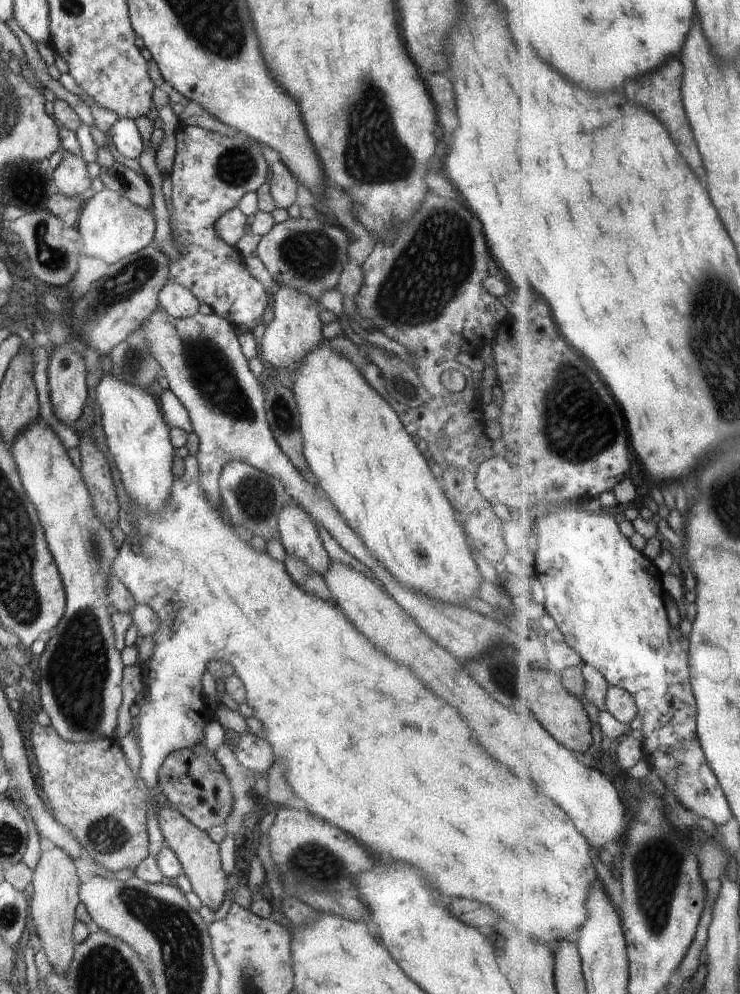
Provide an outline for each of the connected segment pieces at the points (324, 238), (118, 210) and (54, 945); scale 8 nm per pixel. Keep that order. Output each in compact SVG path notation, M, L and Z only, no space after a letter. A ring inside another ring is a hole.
M290 217L281 223L276 223L268 234L261 236L256 249L256 256L271 274L275 282L275 288L278 288L278 286L292 287L318 302L326 291L334 289L337 285L340 273L344 270L345 264L349 260L346 251L348 245L346 234L336 224L324 224L316 218L308 220L302 217Z
M104 189L83 203L76 228L81 234L81 250L84 254L104 260L109 265L155 244L155 220L152 212L111 189Z
M54 847L51 850L46 850L45 852L42 851L40 855L40 859L38 864L36 865L35 870L33 871L33 877L32 877L32 888L33 894L31 895L32 903L29 906L29 929L34 932L34 934L39 936L39 939L41 940L41 950L44 951L44 954L46 955L46 958L49 960L49 963L51 964L51 968L58 974L58 975L64 975L65 972L69 969L70 963L72 962L72 957L75 951L75 943L73 941L72 937L72 927L74 924L76 924L76 917L75 917L75 910L76 906L78 906L78 903L81 901L79 899L79 886L81 885L80 881L78 880L78 875L76 875L76 867L74 867L74 862L72 858L65 852L64 849L61 849L60 847Z

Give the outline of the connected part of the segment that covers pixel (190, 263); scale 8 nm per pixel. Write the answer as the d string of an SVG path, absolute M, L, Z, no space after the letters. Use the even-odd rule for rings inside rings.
M182 123L175 132L175 139L175 157L172 170L168 174L172 180L171 200L174 212L170 215L169 225L170 236L177 248L179 245L180 257L173 263L169 260L167 283L178 283L189 290L200 304L208 304L215 315L223 318L234 328L244 326L252 332L263 322L262 314L268 304L265 288L248 274L242 255L236 246L230 246L218 236L214 230L214 223L225 212L236 208L246 193L256 193L268 177L270 166L265 161L258 145L244 133L239 132L230 138Z

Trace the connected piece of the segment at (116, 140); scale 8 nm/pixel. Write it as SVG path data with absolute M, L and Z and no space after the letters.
M120 117L106 134L127 159L137 159L144 151L145 146L133 120Z

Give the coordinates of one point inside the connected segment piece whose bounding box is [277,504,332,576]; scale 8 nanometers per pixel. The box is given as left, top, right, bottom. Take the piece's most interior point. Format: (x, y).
(297, 532)

